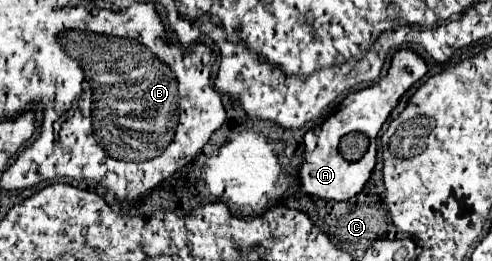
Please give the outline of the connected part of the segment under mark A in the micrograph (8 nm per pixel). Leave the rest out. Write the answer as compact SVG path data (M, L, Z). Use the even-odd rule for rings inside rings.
M400 49L394 57L392 57L392 67L388 69L388 75L374 83L372 87L366 87L362 91L354 91L350 93L338 107L338 111L330 117L326 117L324 121L316 123L306 135L304 135L304 143L306 143L306 153L304 153L304 165L300 167L300 181L302 181L302 189L308 195L320 197L320 199L334 199L334 201L344 201L344 199L352 199L354 195L358 195L364 187L364 183L370 179L372 169L376 167L376 137L384 125L384 121L390 117L390 113L394 111L394 107L398 105L400 97L414 85L418 83L424 75L428 73L428 65L426 61L414 53L412 49ZM352 131L362 131L370 137L372 145L366 151L366 155L360 161L346 161L340 151L340 139L346 133Z

